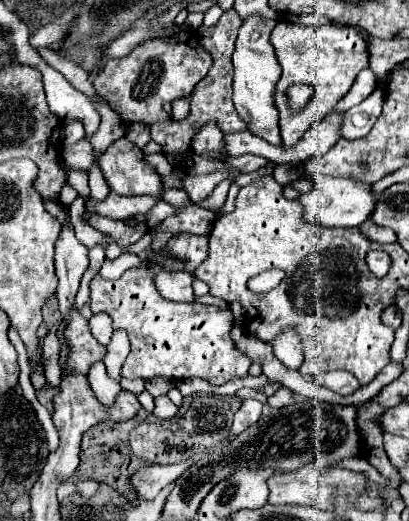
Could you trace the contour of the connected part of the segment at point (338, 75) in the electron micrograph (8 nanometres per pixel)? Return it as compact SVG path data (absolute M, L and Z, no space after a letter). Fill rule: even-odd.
M281 21L271 33L271 45L275 47L277 61L283 69L281 79L277 83L277 91L275 91L275 107L279 111L281 137L283 137L283 145L293 145L303 137L303 133L317 119L321 121L333 109L333 105L351 89L357 73L369 65L369 43L353 27L339 27L339 25L327 23L315 29L315 27ZM295 83L313 87L311 101L297 115L289 113L287 99L285 99L287 87Z

